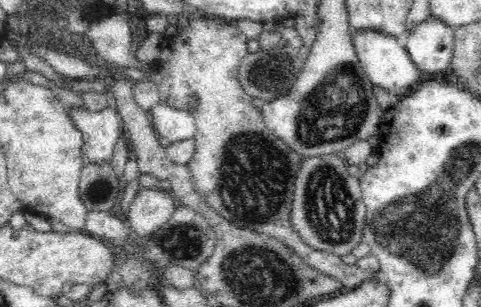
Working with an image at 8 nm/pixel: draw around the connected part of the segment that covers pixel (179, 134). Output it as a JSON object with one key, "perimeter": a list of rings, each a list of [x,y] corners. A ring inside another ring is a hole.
{"perimeter":[[[158,102],[148,112],[157,134],[166,137],[168,141],[176,143],[184,139],[193,139],[197,127],[188,110],[176,109]]]}

